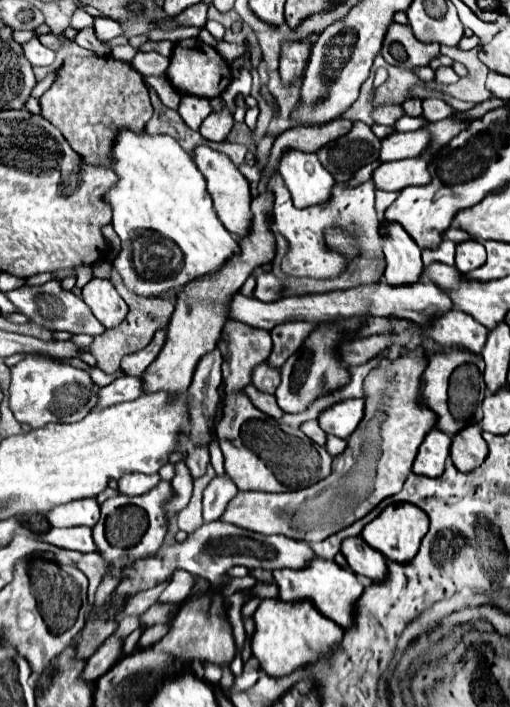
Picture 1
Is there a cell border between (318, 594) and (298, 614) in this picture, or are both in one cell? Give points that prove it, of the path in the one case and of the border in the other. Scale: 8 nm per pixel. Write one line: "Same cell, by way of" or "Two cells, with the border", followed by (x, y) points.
Two cells, with the border (284, 601), (287, 604), (299, 604), (304, 601), (309, 601), (311, 602), (311, 604), (314, 604), (314, 607), (324, 617)

